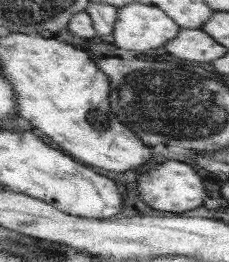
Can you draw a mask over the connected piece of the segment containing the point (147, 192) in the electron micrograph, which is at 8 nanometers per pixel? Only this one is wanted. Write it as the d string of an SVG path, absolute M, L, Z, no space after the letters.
M182 161L160 163L156 165L154 171L150 169L148 175L142 175L138 179L138 183L140 183L140 191L142 191L140 199L144 199L154 209L166 209L166 211L184 213L184 211L198 209L198 207L206 205L208 199L212 199L210 193L208 193L208 187L204 183L204 177L200 175L200 171L194 169L188 163L182 163Z

